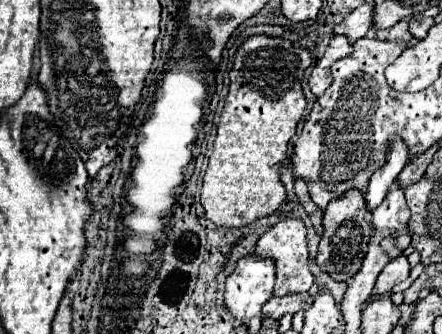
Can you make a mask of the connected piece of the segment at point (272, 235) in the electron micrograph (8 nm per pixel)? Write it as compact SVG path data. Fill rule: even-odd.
M282 219L276 225L268 227L266 233L256 243L256 253L272 257L276 261L276 289L274 295L302 293L308 291L314 283L314 275L308 269L308 243L306 243L306 225L302 219Z

